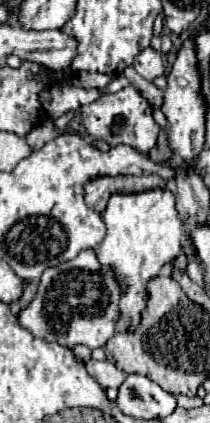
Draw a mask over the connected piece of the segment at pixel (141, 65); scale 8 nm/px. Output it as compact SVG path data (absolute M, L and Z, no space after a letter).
M152 46L144 48L136 58L134 58L134 68L140 76L144 76L146 80L154 80L158 76L164 74L164 62L162 62L162 54L156 52Z

